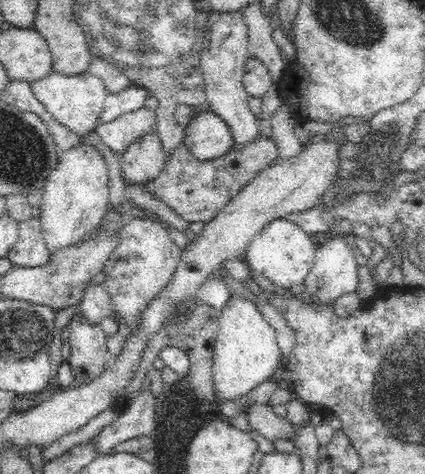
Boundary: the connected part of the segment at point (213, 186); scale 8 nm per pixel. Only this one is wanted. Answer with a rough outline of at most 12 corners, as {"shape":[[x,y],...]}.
{"shape":[[272,140],[197,161],[181,143],[147,189],[208,222],[275,161]]}

